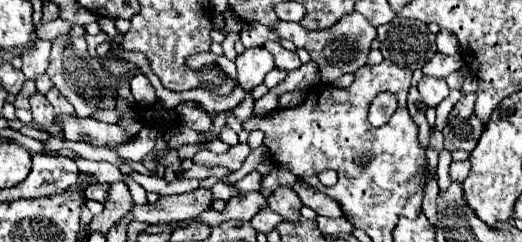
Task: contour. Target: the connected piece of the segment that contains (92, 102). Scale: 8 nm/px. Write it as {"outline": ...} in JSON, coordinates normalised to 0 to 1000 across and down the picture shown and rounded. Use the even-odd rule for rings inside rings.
{"outline":[[[119,145],[100,161],[96,277],[88,293],[103,343],[103,360],[142,434],[146,475],[165,492],[184,467],[184,450],[218,450],[226,417],[222,360],[215,360],[215,326],[195,285],[188,244],[176,244],[169,219],[165,161],[149,161],[138,145]]]}

